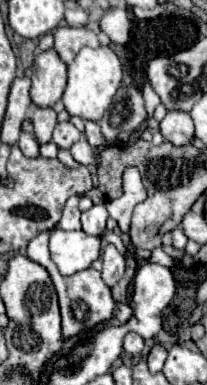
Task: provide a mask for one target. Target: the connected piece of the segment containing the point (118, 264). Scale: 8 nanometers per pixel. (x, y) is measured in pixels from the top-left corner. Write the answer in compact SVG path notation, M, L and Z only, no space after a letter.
M108 244L108 246L104 248L100 274L102 274L102 280L104 280L104 284L106 284L108 288L112 288L112 286L122 278L122 274L124 274L124 262L126 262L124 256L122 256L112 244Z

